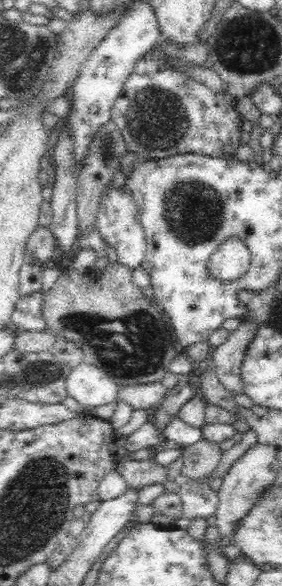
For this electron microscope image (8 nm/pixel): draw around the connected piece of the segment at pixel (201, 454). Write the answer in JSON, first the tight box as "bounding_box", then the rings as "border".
{"bounding_box":[180,439,224,479],"border":[[[203,439],[196,444],[187,445],[181,456],[184,465],[180,469],[180,479],[205,479],[212,476],[224,452],[218,445]]]}

